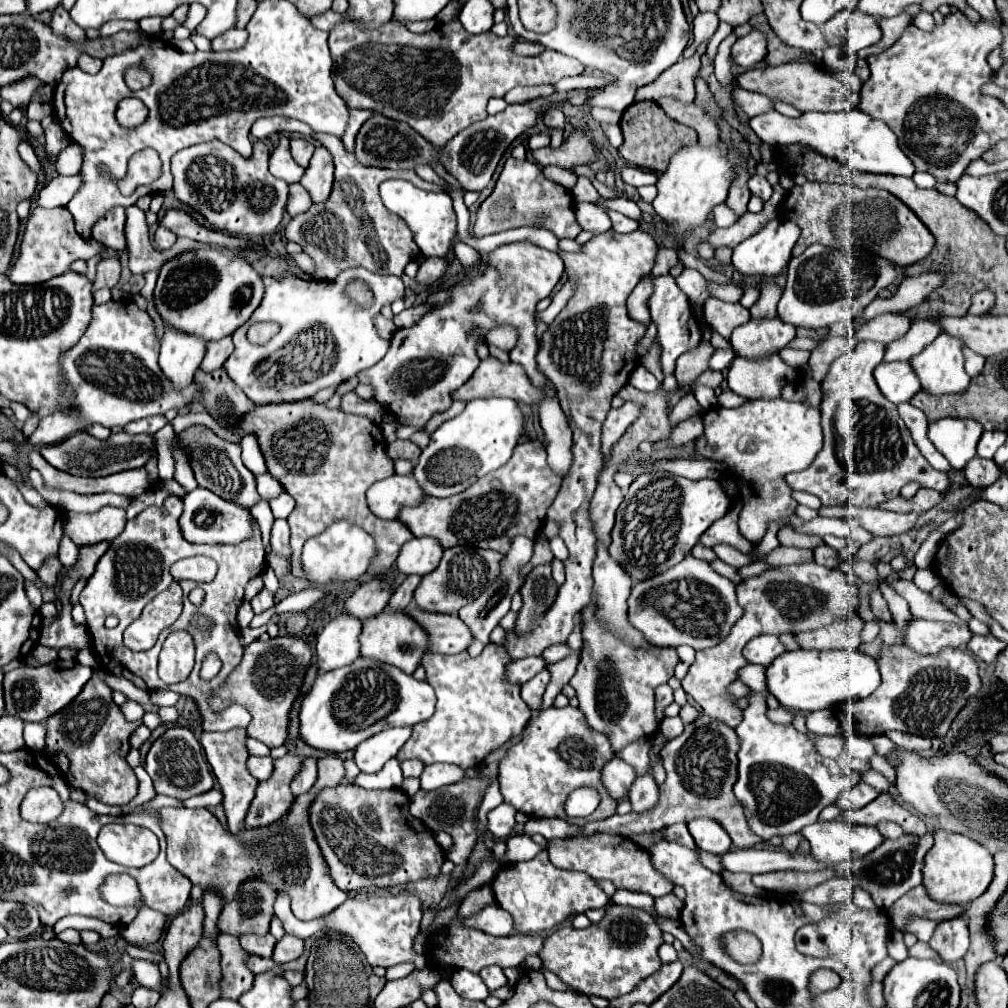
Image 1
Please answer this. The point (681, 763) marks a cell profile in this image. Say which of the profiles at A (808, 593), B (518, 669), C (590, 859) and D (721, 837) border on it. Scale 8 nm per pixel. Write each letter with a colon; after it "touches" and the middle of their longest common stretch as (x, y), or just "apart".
A: touches (718, 718)
B: apart
C: touches (599, 834)
D: touches (715, 821)

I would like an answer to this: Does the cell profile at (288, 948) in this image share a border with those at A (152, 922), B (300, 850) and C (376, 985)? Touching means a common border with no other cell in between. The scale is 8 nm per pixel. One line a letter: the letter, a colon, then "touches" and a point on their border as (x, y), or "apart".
A: apart
B: apart
C: apart

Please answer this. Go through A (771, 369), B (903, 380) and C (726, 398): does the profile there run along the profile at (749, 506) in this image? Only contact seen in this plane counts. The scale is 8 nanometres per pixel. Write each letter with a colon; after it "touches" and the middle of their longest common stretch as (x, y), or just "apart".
A: touches (764, 397)
B: apart
C: touches (730, 407)

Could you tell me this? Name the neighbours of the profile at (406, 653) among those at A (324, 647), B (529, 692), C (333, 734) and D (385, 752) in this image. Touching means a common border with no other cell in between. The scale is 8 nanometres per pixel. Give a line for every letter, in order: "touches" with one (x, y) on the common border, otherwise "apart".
A: touches (359, 638)
B: apart
C: touches (387, 663)
D: apart

